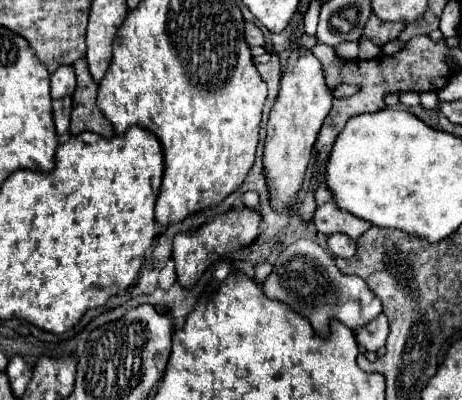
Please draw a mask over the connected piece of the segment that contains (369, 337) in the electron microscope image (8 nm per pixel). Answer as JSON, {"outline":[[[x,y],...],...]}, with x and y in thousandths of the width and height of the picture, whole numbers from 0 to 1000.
{"outline":[[[818,785],[801,810],[771,830],[771,855],[788,865],[797,880],[814,880],[823,865],[831,865],[835,845],[840,845],[840,795],[831,785]]]}

